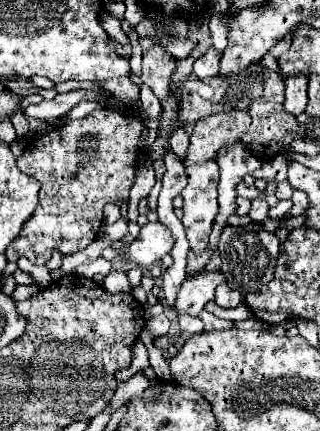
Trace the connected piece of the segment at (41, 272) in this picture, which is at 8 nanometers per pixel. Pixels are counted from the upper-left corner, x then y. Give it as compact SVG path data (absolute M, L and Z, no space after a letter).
M19 258L17 260L17 266L21 268L21 270L25 270L25 272L29 272L31 276L33 276L33 280L35 280L35 284L37 286L49 286L51 284L51 274L49 274L49 270L47 270L47 266L35 266L35 264L31 264L27 258Z

